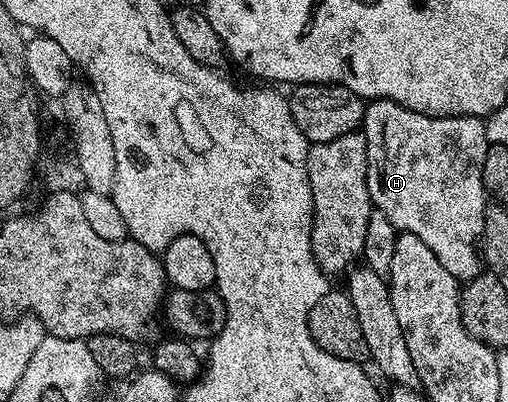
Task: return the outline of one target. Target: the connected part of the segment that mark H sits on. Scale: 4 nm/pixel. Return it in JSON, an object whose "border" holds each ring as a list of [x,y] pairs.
{"border":[[[376,98],[366,103],[361,133],[367,142],[367,187],[369,188],[372,207],[378,213],[384,214],[394,224],[396,231],[419,237],[433,251],[433,256],[437,256],[437,260],[441,260],[442,266],[449,271],[449,276],[453,276],[463,284],[476,278],[481,273],[481,246],[479,241],[483,229],[483,214],[489,205],[487,189],[483,187],[483,165],[485,164],[485,152],[489,145],[486,121],[482,118],[475,118],[472,114],[453,116],[452,118],[434,118],[433,116],[425,116],[421,112],[413,112],[404,106],[397,106],[384,98]]]}

